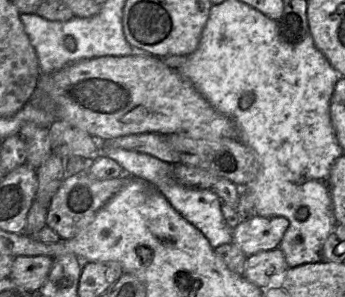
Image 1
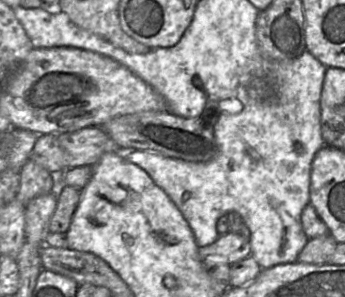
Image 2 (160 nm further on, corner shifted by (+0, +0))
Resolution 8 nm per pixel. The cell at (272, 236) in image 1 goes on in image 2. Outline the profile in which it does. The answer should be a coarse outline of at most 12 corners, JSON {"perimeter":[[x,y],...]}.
{"perimeter":[[225,233],[199,247],[205,269],[209,255],[233,264],[251,255],[250,241],[239,233]]}

